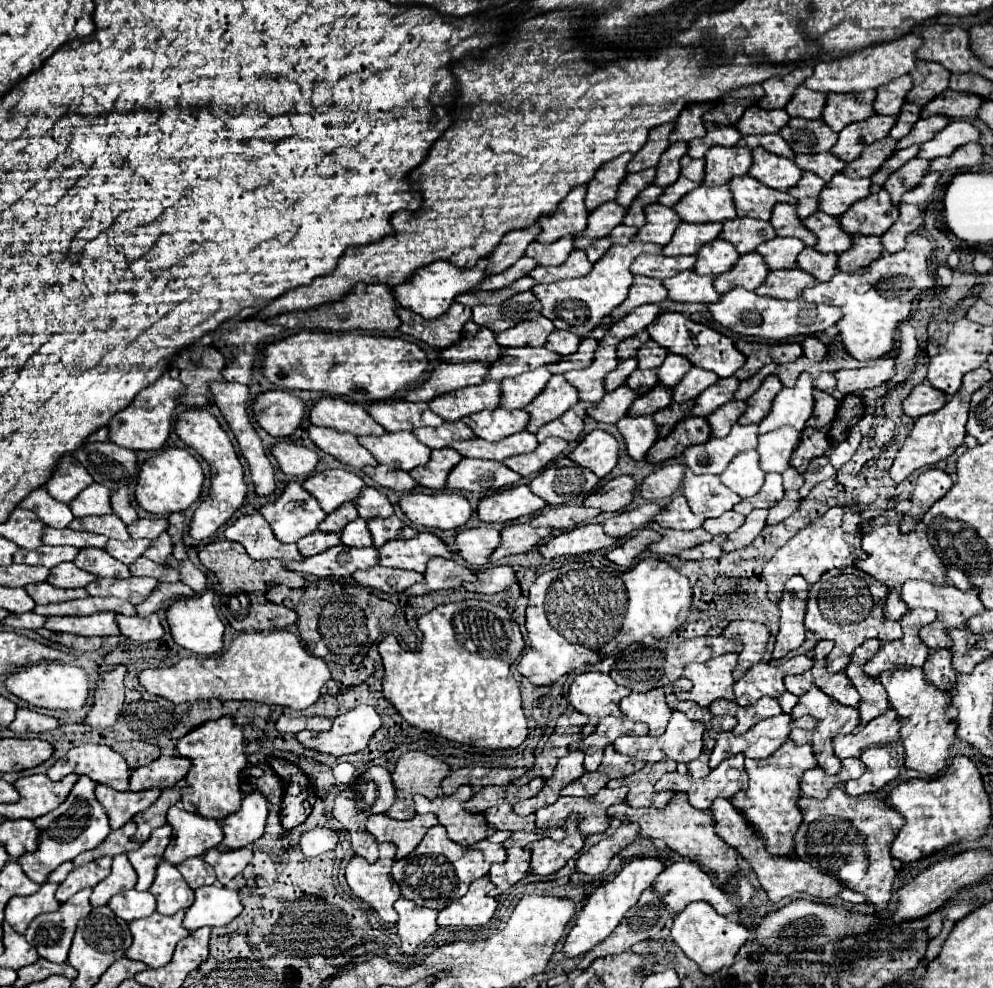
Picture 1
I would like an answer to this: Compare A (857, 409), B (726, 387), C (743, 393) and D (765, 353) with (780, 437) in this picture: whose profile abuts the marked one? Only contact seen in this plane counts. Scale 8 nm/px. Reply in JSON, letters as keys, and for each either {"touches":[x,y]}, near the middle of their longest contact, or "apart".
{"A":"apart","B":"apart","C":"apart","D":"apart"}

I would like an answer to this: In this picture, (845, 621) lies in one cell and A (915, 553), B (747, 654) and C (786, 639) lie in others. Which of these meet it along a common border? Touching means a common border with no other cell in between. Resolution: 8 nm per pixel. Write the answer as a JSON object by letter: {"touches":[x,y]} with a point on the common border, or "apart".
{"A":{"touches":[878,580]},"B":"apart","C":{"touches":[805,609]}}

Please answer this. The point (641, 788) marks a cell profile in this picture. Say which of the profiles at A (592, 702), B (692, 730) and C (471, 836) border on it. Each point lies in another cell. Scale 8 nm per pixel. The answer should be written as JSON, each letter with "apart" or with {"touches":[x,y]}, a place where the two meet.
{"A":"apart","B":{"touches":[662,760]},"C":"apart"}

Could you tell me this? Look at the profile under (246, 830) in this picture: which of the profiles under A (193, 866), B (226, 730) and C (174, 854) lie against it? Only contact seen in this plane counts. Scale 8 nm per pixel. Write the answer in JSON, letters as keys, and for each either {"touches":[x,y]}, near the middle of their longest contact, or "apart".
{"A":"apart","B":{"touches":[236,810]},"C":{"touches":[222,831]}}

